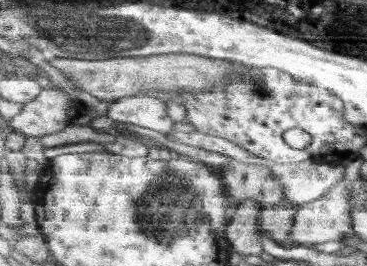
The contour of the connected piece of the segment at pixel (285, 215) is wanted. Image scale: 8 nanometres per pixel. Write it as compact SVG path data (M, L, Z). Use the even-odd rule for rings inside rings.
M290 202L279 206L261 207L261 232L271 239L275 238L282 243L288 243L295 229L295 217L299 209L301 205Z

